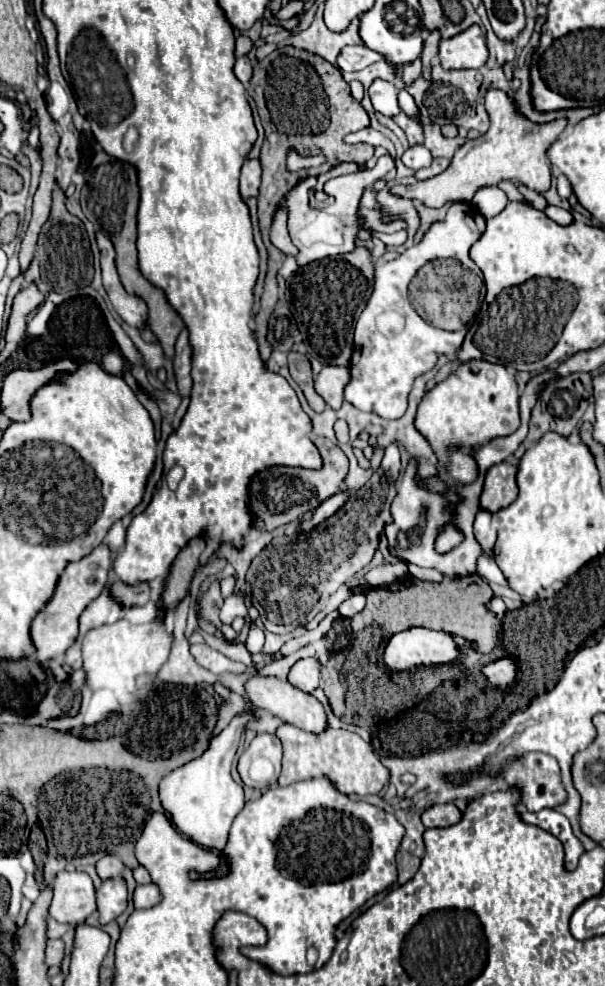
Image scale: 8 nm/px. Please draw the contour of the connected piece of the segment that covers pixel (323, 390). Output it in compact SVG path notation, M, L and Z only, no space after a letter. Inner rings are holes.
M327 365L323 371L315 377L315 391L325 399L325 403L333 409L339 409L343 405L343 389L349 383L349 369Z

